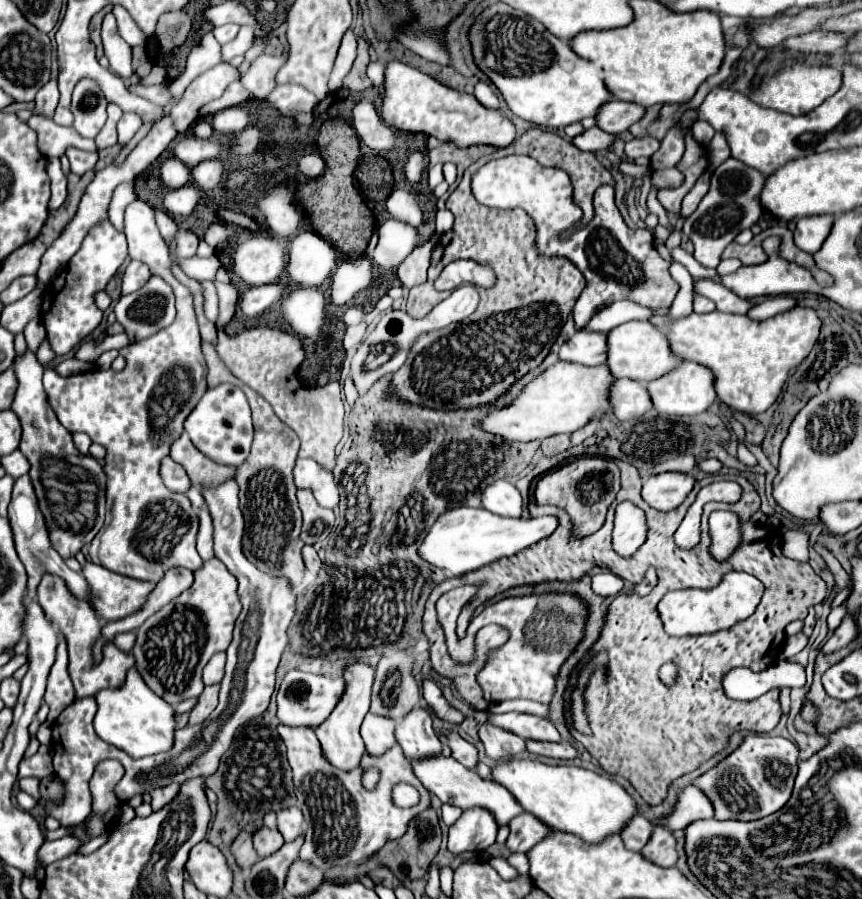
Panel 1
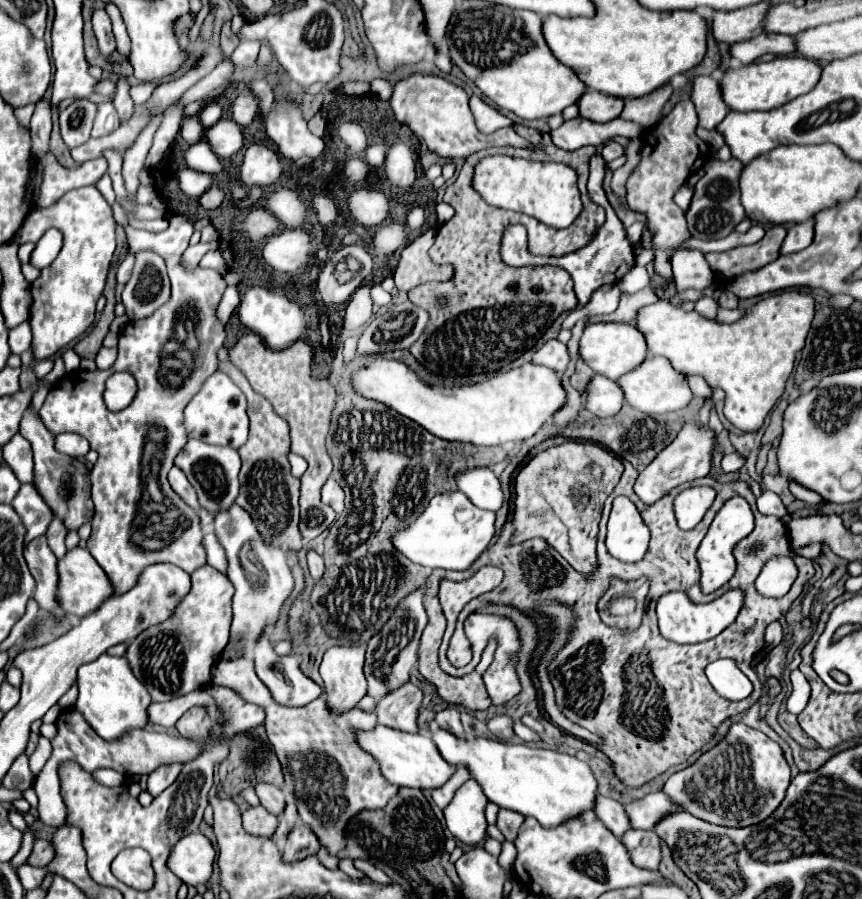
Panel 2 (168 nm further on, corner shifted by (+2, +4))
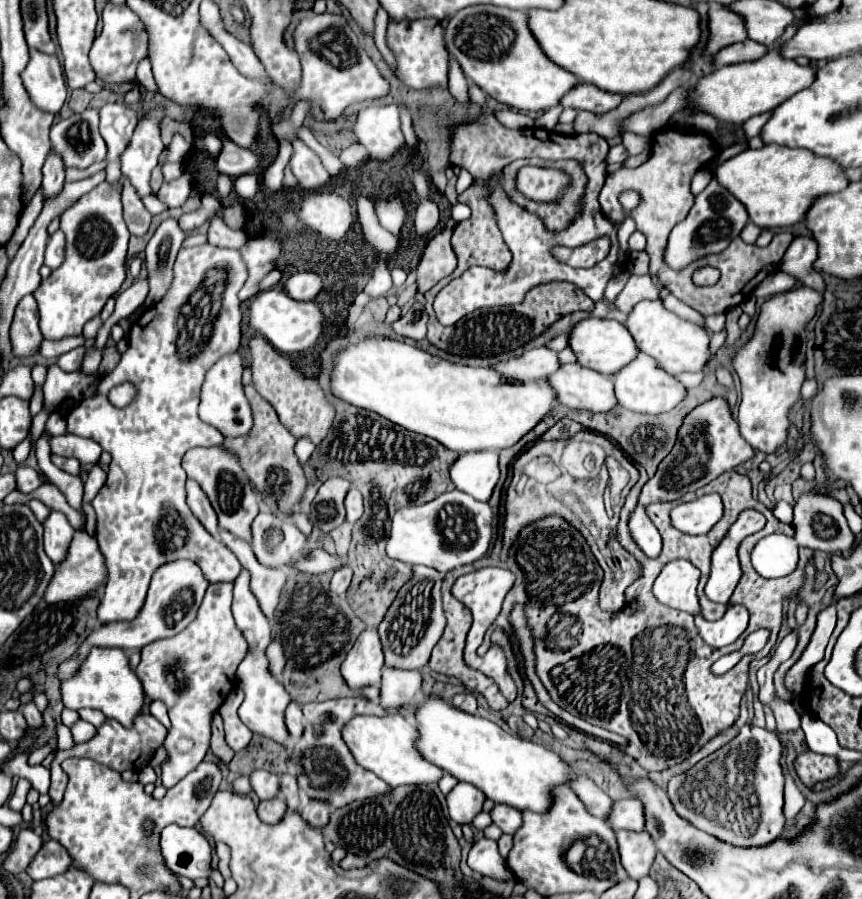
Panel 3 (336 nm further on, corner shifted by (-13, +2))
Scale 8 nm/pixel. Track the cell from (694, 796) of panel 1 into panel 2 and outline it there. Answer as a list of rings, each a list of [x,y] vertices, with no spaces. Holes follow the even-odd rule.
[[[656,792],[656,794],[644,796],[642,800],[626,804],[624,810],[626,810],[628,818],[630,818],[632,828],[650,830],[652,824],[656,824],[656,820],[660,820],[660,816],[664,816],[664,812],[678,812],[682,808],[668,802],[664,792]]]

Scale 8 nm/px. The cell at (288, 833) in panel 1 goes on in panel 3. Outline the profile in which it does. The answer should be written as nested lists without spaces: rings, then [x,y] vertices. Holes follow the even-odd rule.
[[[255,770],[251,774],[251,786],[255,790],[255,794],[259,796],[259,800],[267,800],[267,798],[277,798],[279,794],[279,776],[265,772],[265,770]]]

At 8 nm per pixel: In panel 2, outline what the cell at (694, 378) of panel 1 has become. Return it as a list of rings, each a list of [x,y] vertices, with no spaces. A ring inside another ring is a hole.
[[[648,356],[638,368],[626,372],[624,376],[618,378],[618,386],[624,392],[624,402],[648,416],[656,416],[656,414],[664,414],[664,412],[672,412],[678,408],[684,408],[690,400],[692,400],[692,390],[688,388],[686,378],[676,372],[668,360],[664,358],[652,358]]]

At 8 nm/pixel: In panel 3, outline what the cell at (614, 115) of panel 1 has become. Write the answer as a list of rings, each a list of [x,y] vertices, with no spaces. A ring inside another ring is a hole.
[[[577,84],[571,92],[567,92],[561,100],[563,108],[575,108],[575,110],[587,110],[593,114],[607,114],[615,110],[623,102],[623,96],[619,94],[607,94],[605,90],[599,90],[591,84]]]

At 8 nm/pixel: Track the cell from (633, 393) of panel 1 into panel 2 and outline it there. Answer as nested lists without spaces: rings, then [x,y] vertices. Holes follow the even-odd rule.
[[[594,374],[586,386],[584,408],[596,414],[598,418],[606,418],[616,414],[624,404],[624,394],[620,386],[600,374]]]

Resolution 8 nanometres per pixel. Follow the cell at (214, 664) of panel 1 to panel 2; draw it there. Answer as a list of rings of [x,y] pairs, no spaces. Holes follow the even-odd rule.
[[[252,652],[244,656],[244,660],[220,660],[212,668],[212,682],[234,690],[244,700],[260,704],[266,710],[264,726],[276,758],[282,764],[284,784],[296,798],[300,818],[316,832],[320,844],[324,844],[332,856],[344,848],[344,824],[364,808],[384,808],[392,798],[392,792],[396,792],[398,786],[386,784],[376,762],[370,756],[364,756],[352,740],[352,730],[376,726],[376,712],[366,712],[356,706],[350,712],[334,714],[326,706],[324,694],[300,708],[282,706],[274,702],[266,684],[256,676]]]

